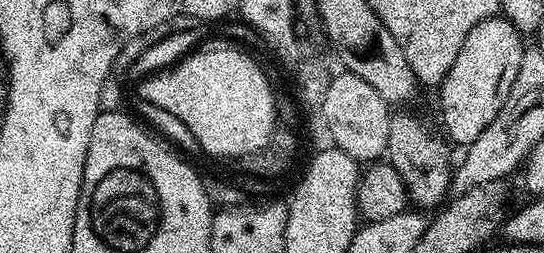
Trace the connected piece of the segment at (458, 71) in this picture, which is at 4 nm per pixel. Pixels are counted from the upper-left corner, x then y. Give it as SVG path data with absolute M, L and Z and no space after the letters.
M505 17L482 21L466 33L462 49L458 49L454 65L450 65L450 73L446 73L444 82L438 88L443 130L453 144L467 145L478 141L486 125L498 117L498 109L502 109L510 93L510 85L514 85L514 77L522 65L522 53L526 46L525 40L522 40L521 32Z

